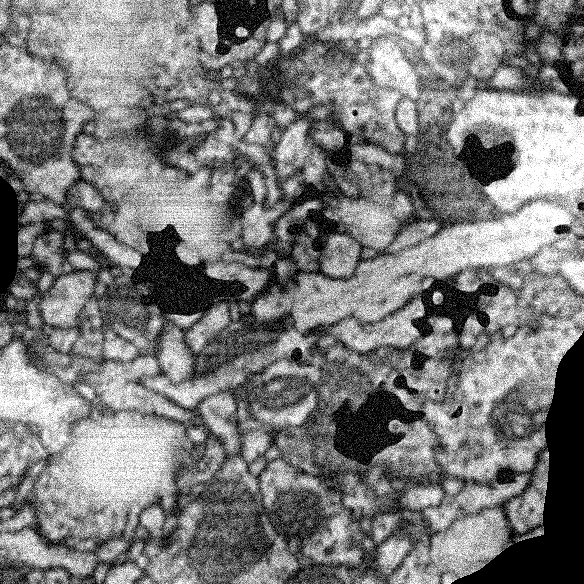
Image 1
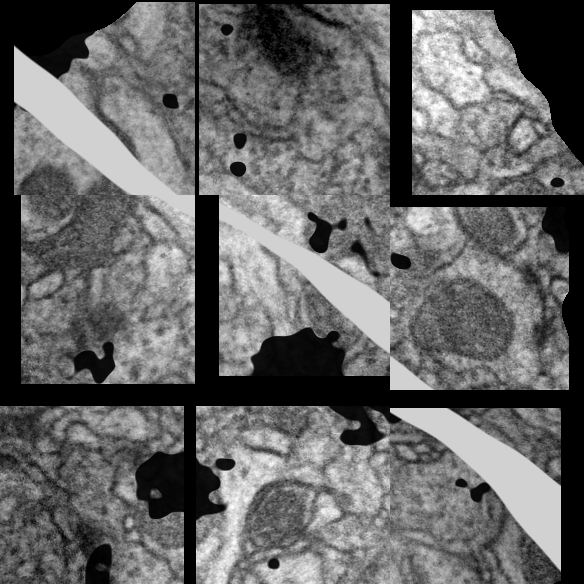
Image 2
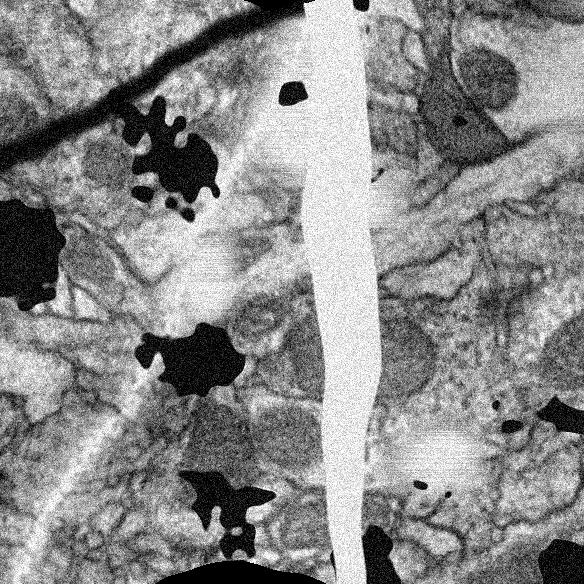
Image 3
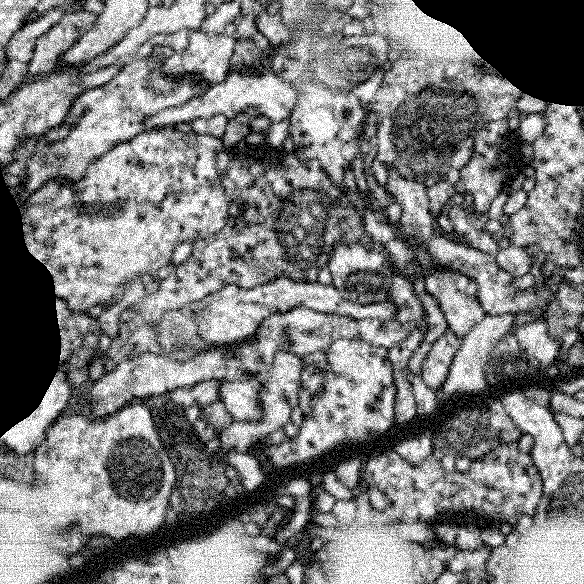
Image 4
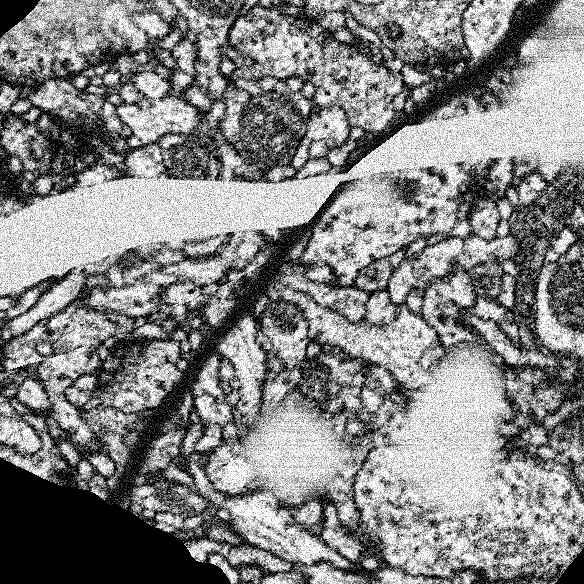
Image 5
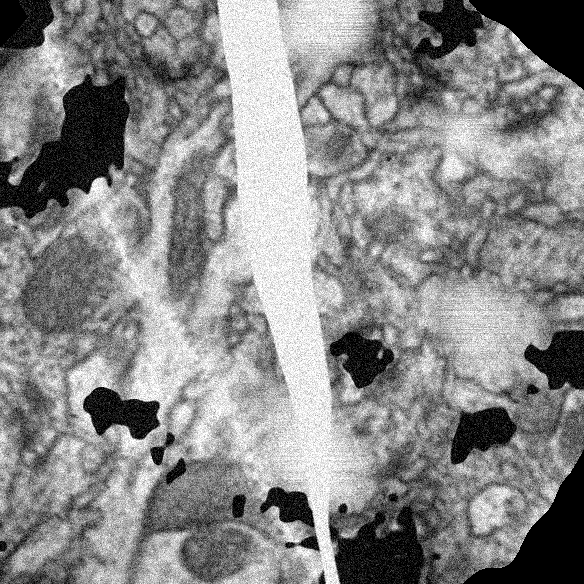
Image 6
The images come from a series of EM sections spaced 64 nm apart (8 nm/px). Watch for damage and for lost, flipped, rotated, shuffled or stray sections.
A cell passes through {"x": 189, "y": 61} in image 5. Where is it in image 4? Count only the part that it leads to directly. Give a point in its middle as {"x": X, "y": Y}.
{"x": 572, "y": 425}

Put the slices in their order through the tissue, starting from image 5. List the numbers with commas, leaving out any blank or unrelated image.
5, 4, 2, 1, 3, 6

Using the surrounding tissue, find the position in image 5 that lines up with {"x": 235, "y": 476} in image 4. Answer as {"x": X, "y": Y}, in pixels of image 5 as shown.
{"x": 494, "y": 225}

